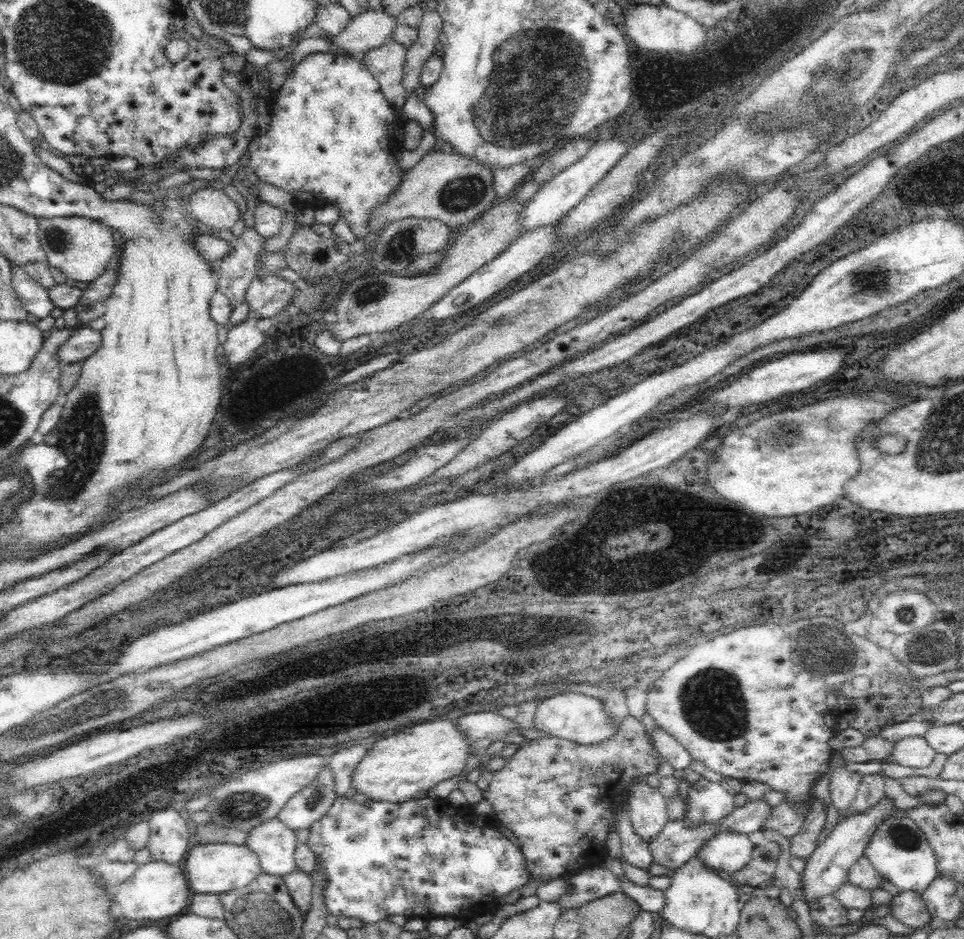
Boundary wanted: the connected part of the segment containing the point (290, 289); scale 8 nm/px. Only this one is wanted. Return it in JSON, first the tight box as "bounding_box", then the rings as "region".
{"bounding_box":[245,276,298,319],"region":[[[279,276],[255,277],[249,284],[245,301],[250,306],[250,314],[260,319],[272,318],[284,308],[289,310],[298,291],[294,283]]]}

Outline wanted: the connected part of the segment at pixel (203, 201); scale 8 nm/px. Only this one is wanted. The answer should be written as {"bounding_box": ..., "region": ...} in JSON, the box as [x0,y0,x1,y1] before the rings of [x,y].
{"bounding_box":[190,187,239,230],"region":[[[207,187],[190,194],[190,211],[198,222],[214,230],[230,230],[239,215],[236,204],[223,190]]]}

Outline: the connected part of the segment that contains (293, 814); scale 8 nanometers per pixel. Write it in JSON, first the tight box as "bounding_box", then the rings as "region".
{"bounding_box":[277,766,336,831],"region":[[[326,766],[310,786],[302,788],[290,798],[278,812],[277,819],[294,831],[310,829],[314,822],[326,814],[336,798],[334,778],[331,769]]]}

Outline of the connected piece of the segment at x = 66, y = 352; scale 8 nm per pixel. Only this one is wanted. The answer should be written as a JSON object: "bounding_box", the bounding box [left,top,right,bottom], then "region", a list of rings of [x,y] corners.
{"bounding_box":[58,326,102,365],"region":[[[84,326],[72,334],[70,340],[66,342],[58,352],[58,360],[62,365],[72,364],[86,360],[102,346],[102,332]]]}

